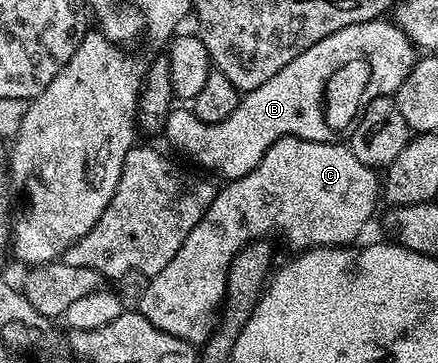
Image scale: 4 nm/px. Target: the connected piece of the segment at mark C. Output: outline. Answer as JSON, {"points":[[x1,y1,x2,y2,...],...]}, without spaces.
{"points":[[281,137,267,151,263,158,256,165,255,170,249,171,243,178,228,180,215,194,213,203,209,203,209,207,205,211,205,215,201,215,201,219,197,223,197,227,193,227,193,231,189,231,189,235,185,235,185,243,181,247,181,251,177,251,177,255,173,255,173,259,169,259,169,263,165,263,165,267,161,267,161,271,157,271,157,275,153,275,146,282,147,285,143,289,143,294,139,297,138,312,145,315,145,319,149,319,149,323,153,323,153,327,157,327,161,331,165,331,169,335,177,335,177,339,188,341,193,346,202,347,203,344,210,339,212,333,217,328,217,318,221,312,221,306,224,297,227,295,227,272,233,260,246,245,253,241,270,238,270,233,283,233,283,237,289,244,295,248,295,251,306,251,308,249,329,249,332,247,347,247,359,237,359,232,367,225,367,220,375,213,375,204,381,201,381,177,379,177,374,168,365,163,361,163,361,159,357,159,357,155,353,155,353,151,346,144,332,142,313,142,306,141,297,137]]}

